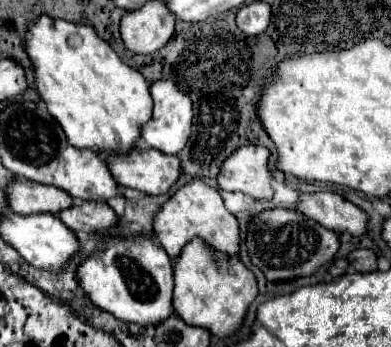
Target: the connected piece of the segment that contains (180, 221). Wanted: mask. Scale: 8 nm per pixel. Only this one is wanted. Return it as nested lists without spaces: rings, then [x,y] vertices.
[[[191,180],[187,186],[177,190],[163,204],[163,208],[155,216],[155,236],[171,260],[177,260],[183,246],[189,244],[195,236],[199,236],[213,250],[219,250],[229,258],[239,254],[239,222],[237,222],[237,218],[225,208],[219,190],[209,188],[205,182],[199,182],[199,180]]]

